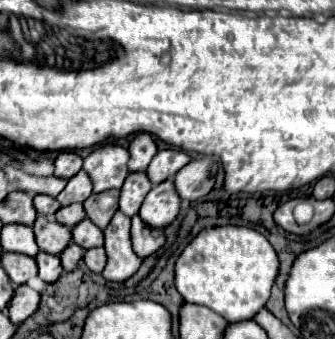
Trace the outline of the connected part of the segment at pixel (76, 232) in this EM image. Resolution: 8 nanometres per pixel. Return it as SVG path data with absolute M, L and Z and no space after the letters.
M85 218L77 226L73 226L71 232L73 232L75 244L79 244L83 250L103 246L103 232L89 218Z

